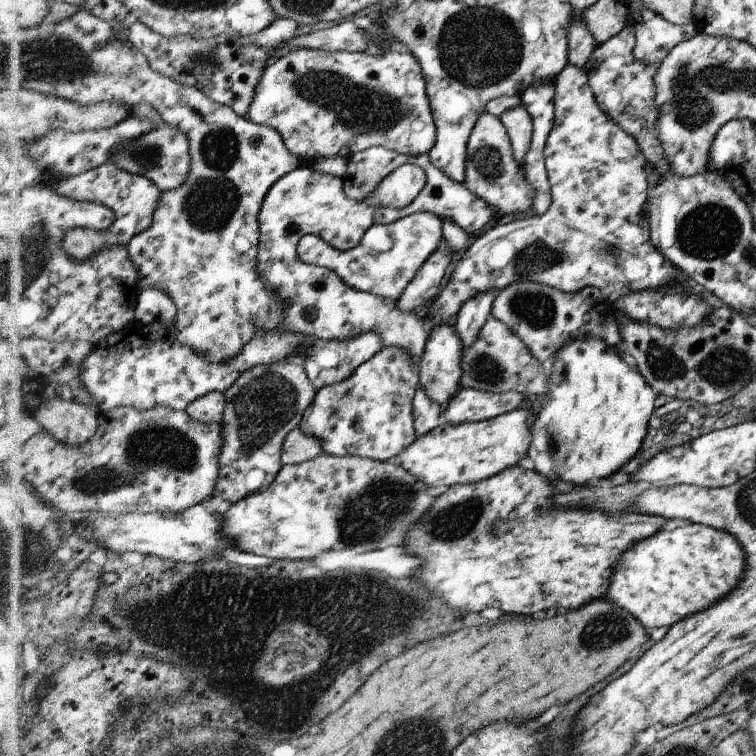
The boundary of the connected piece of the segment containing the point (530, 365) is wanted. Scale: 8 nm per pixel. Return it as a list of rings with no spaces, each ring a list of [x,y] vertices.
[[[490,317],[487,323],[481,328],[479,339],[476,340],[472,347],[465,350],[464,356],[461,358],[461,365],[464,367],[462,373],[461,386],[464,388],[480,389],[495,393],[503,393],[506,391],[518,391],[524,395],[530,392],[534,394],[548,394],[548,378],[546,378],[545,367],[532,353],[526,343],[509,327],[506,323],[495,317]]]

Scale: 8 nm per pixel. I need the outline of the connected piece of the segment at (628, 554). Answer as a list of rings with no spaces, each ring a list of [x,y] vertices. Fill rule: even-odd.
[[[700,523],[678,526],[674,530],[660,529],[653,537],[637,542],[622,555],[614,569],[613,582],[606,599],[634,615],[646,630],[660,626],[670,628],[686,617],[709,609],[740,586],[747,566],[744,547],[729,532]]]

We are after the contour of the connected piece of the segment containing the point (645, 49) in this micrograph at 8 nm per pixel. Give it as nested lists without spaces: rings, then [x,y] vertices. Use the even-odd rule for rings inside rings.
[[[628,6],[627,9],[627,24],[636,33],[634,58],[646,64],[660,64],[676,45],[694,38],[700,32],[694,22],[675,25],[644,7],[636,10]]]

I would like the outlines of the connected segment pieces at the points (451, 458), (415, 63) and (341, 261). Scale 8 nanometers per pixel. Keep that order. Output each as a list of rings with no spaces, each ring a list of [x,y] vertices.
[[[518,408],[488,421],[453,425],[441,421],[428,434],[418,437],[392,461],[431,486],[475,483],[515,467],[529,452],[533,442],[531,424],[536,416],[529,408]]]
[[[300,47],[296,50],[292,49],[285,55],[276,58],[270,62],[265,68],[265,72],[261,74],[260,84],[254,99],[253,109],[248,117],[251,121],[277,130],[284,138],[285,145],[300,159],[300,162],[308,164],[312,159],[320,157],[346,157],[350,158],[354,153],[365,151],[370,147],[383,146],[388,150],[415,157],[423,155],[436,144],[436,125],[432,116],[431,106],[426,90],[426,81],[422,74],[421,62],[410,52],[404,49],[390,50],[381,55],[372,54],[366,51],[327,51],[324,49],[311,49],[308,47]]]
[[[429,212],[412,213],[393,223],[374,223],[360,244],[349,251],[339,251],[316,235],[305,235],[296,252],[306,264],[333,270],[356,290],[397,301],[408,288],[409,282],[420,272],[421,266],[436,252],[442,242],[442,229],[443,220],[438,215]]]

